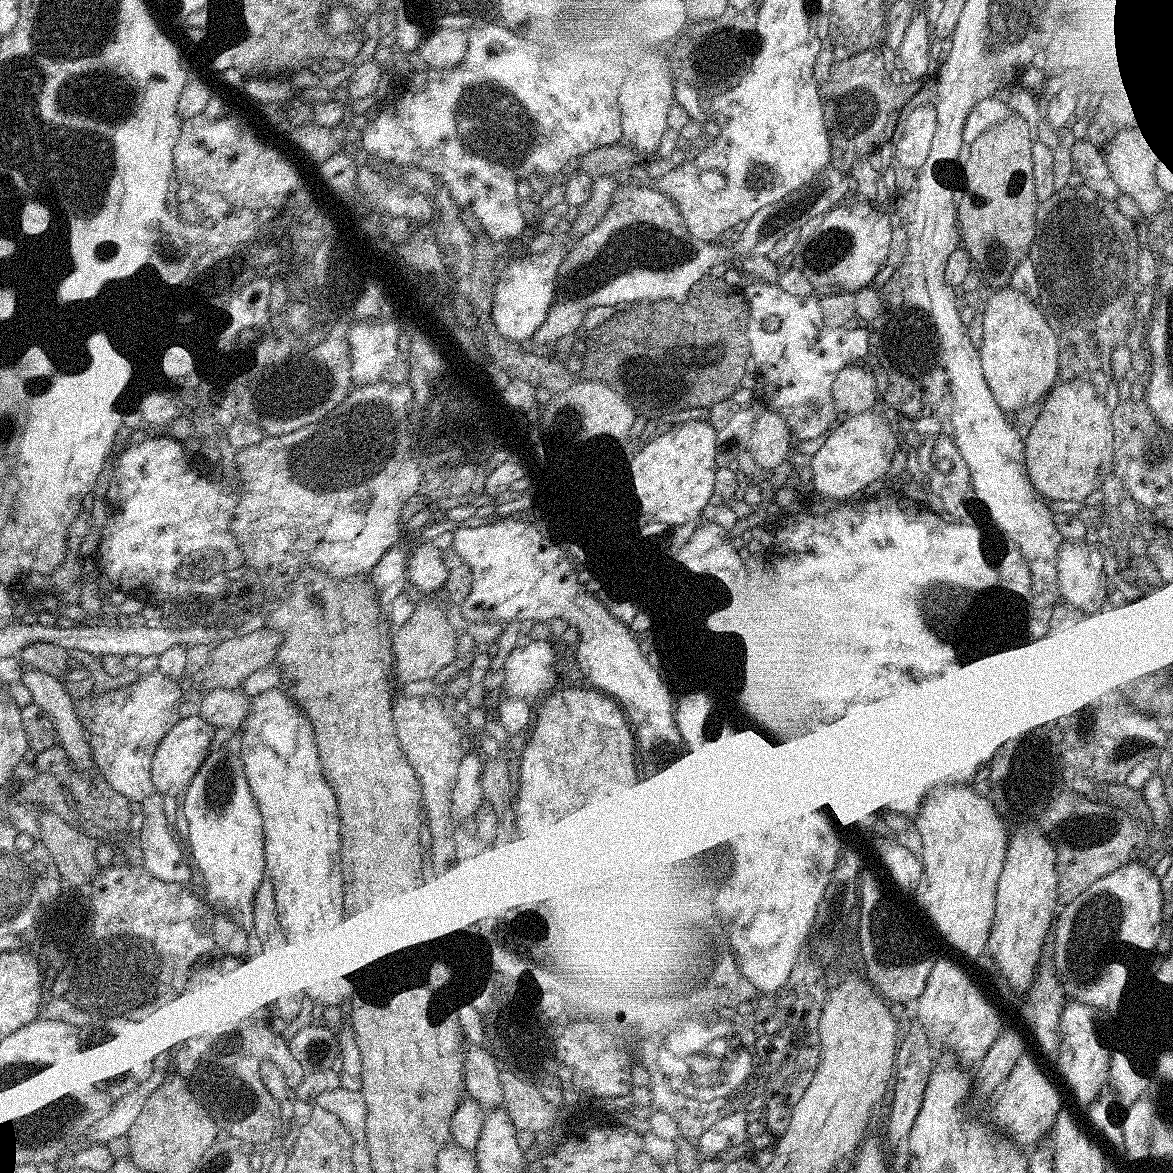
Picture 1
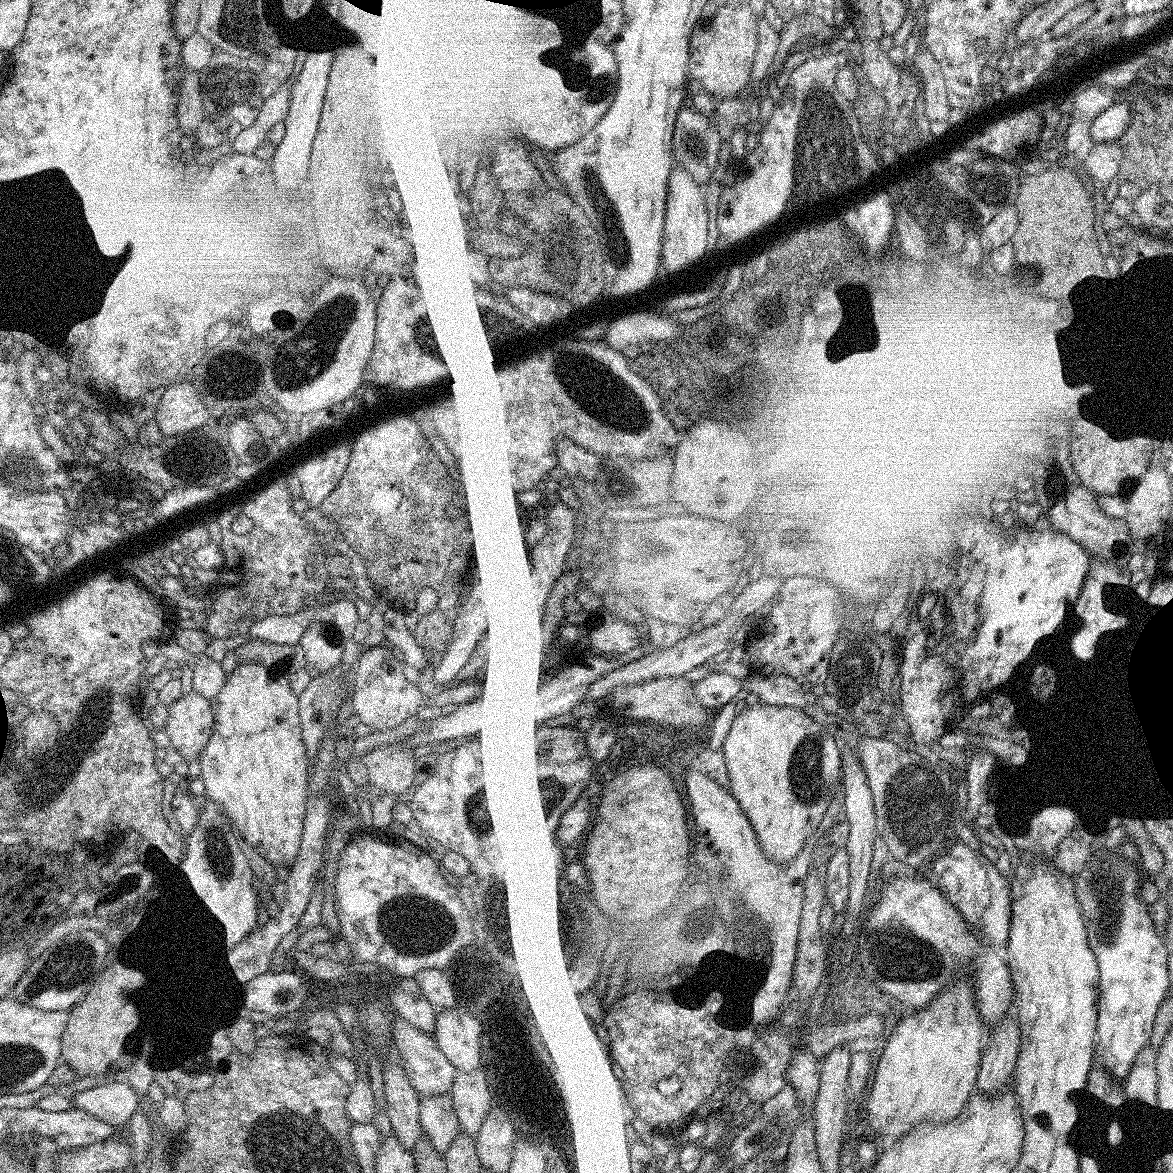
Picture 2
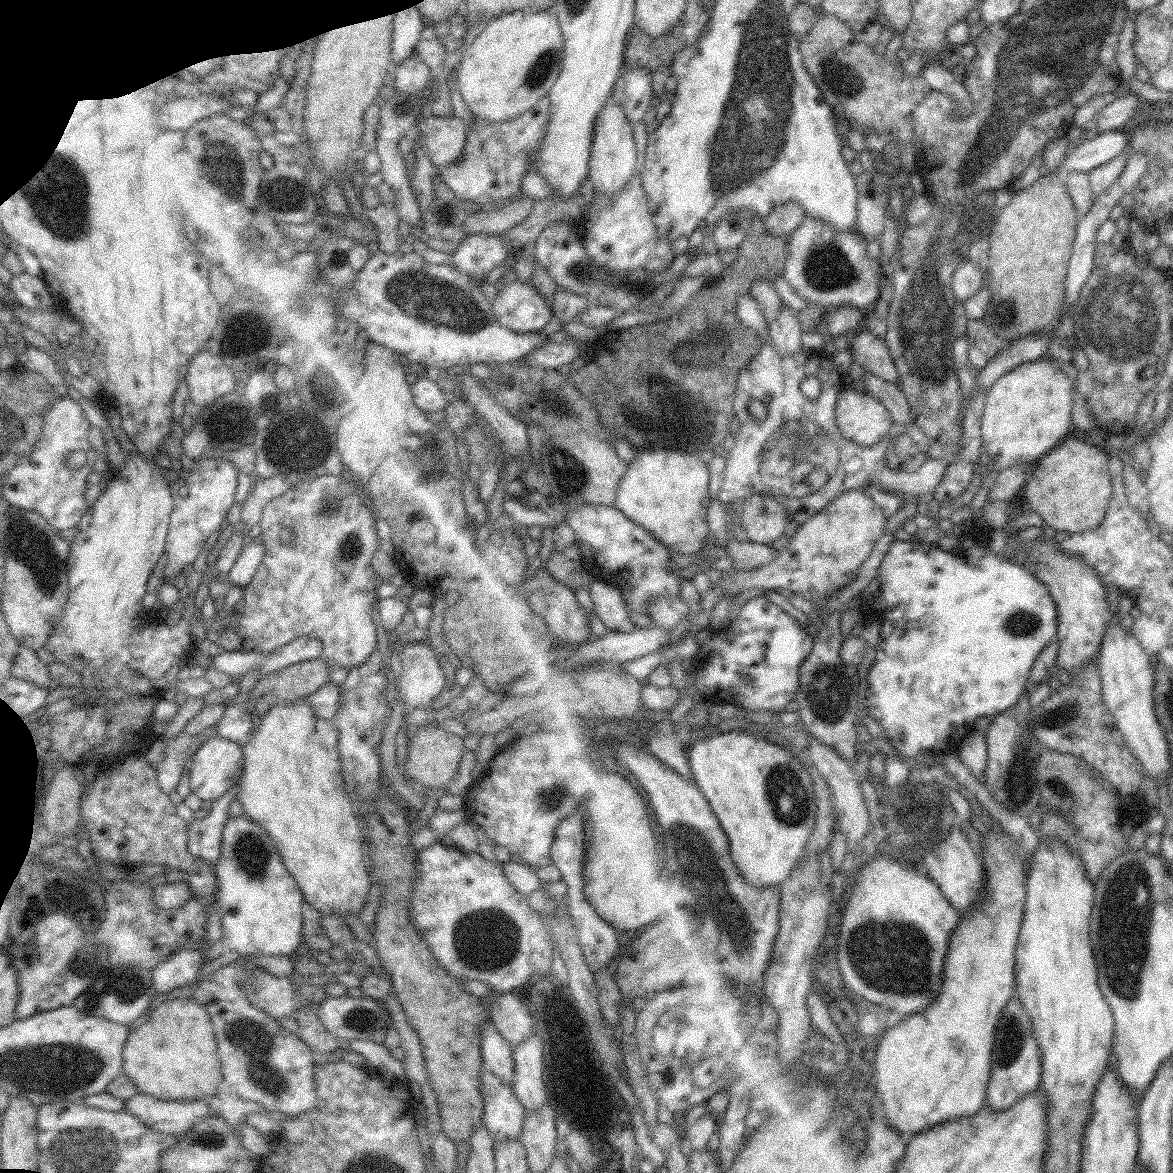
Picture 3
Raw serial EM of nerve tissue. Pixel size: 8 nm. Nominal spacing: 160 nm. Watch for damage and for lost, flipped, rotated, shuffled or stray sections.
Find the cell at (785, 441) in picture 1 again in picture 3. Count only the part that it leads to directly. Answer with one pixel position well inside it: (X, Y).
(764, 520)

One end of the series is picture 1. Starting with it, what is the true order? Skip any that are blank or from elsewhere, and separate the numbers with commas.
1, 3, 2

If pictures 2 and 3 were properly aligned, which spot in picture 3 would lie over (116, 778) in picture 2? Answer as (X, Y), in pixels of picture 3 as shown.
(138, 821)

